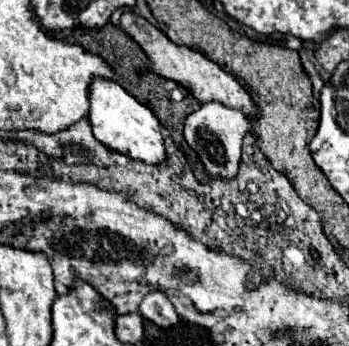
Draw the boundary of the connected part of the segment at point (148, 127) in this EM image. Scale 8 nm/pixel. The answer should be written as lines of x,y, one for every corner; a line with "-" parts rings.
96,77
90,83
90,111
86,119
90,121
94,137
104,143
108,149
128,155
144,163
162,163
166,159
164,137
160,133
160,121
156,115
142,103
138,103
122,85
114,79

